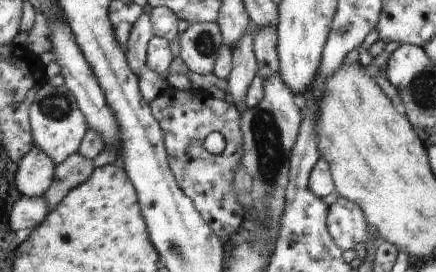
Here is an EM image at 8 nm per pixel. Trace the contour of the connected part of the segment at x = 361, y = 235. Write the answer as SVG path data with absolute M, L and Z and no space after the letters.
M338 197L330 206L327 227L336 246L343 251L364 247L371 239L362 209L344 197Z

